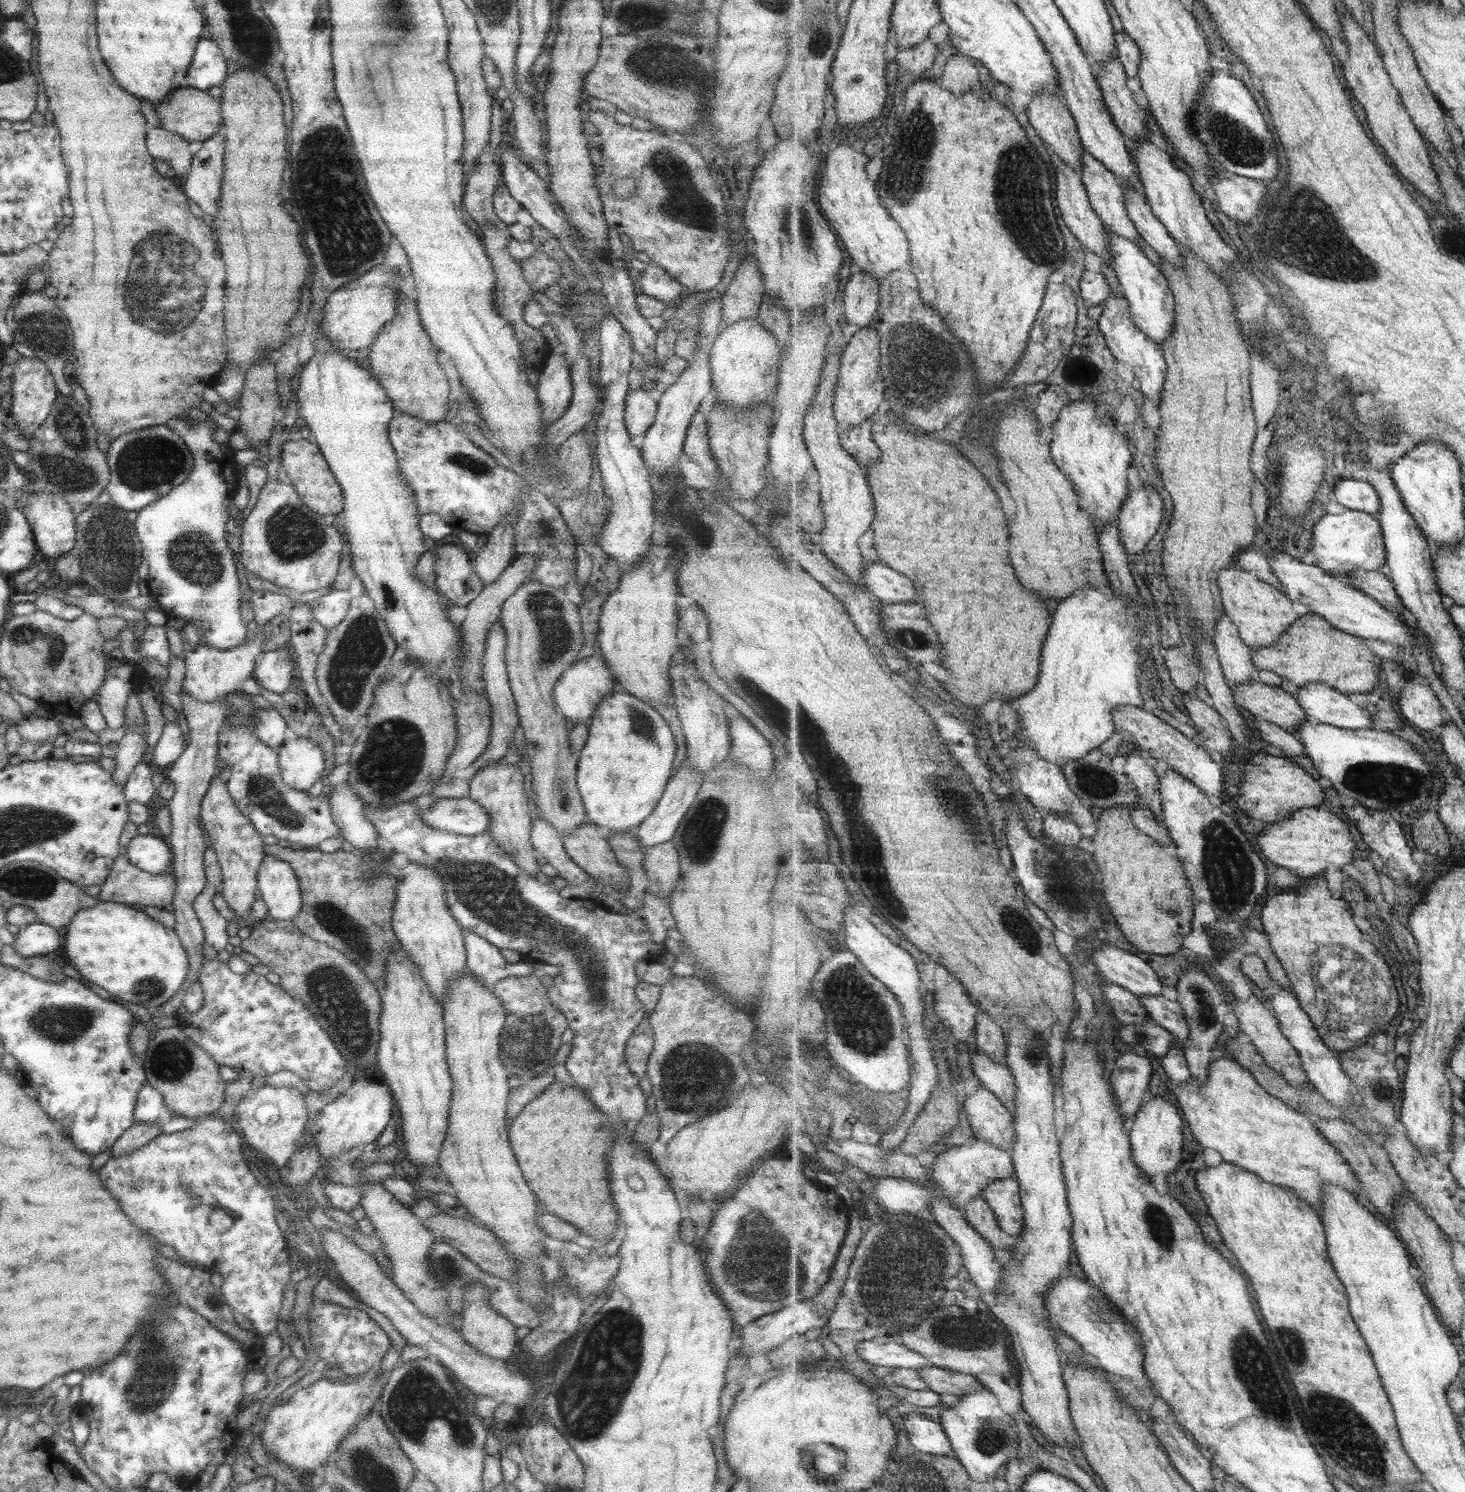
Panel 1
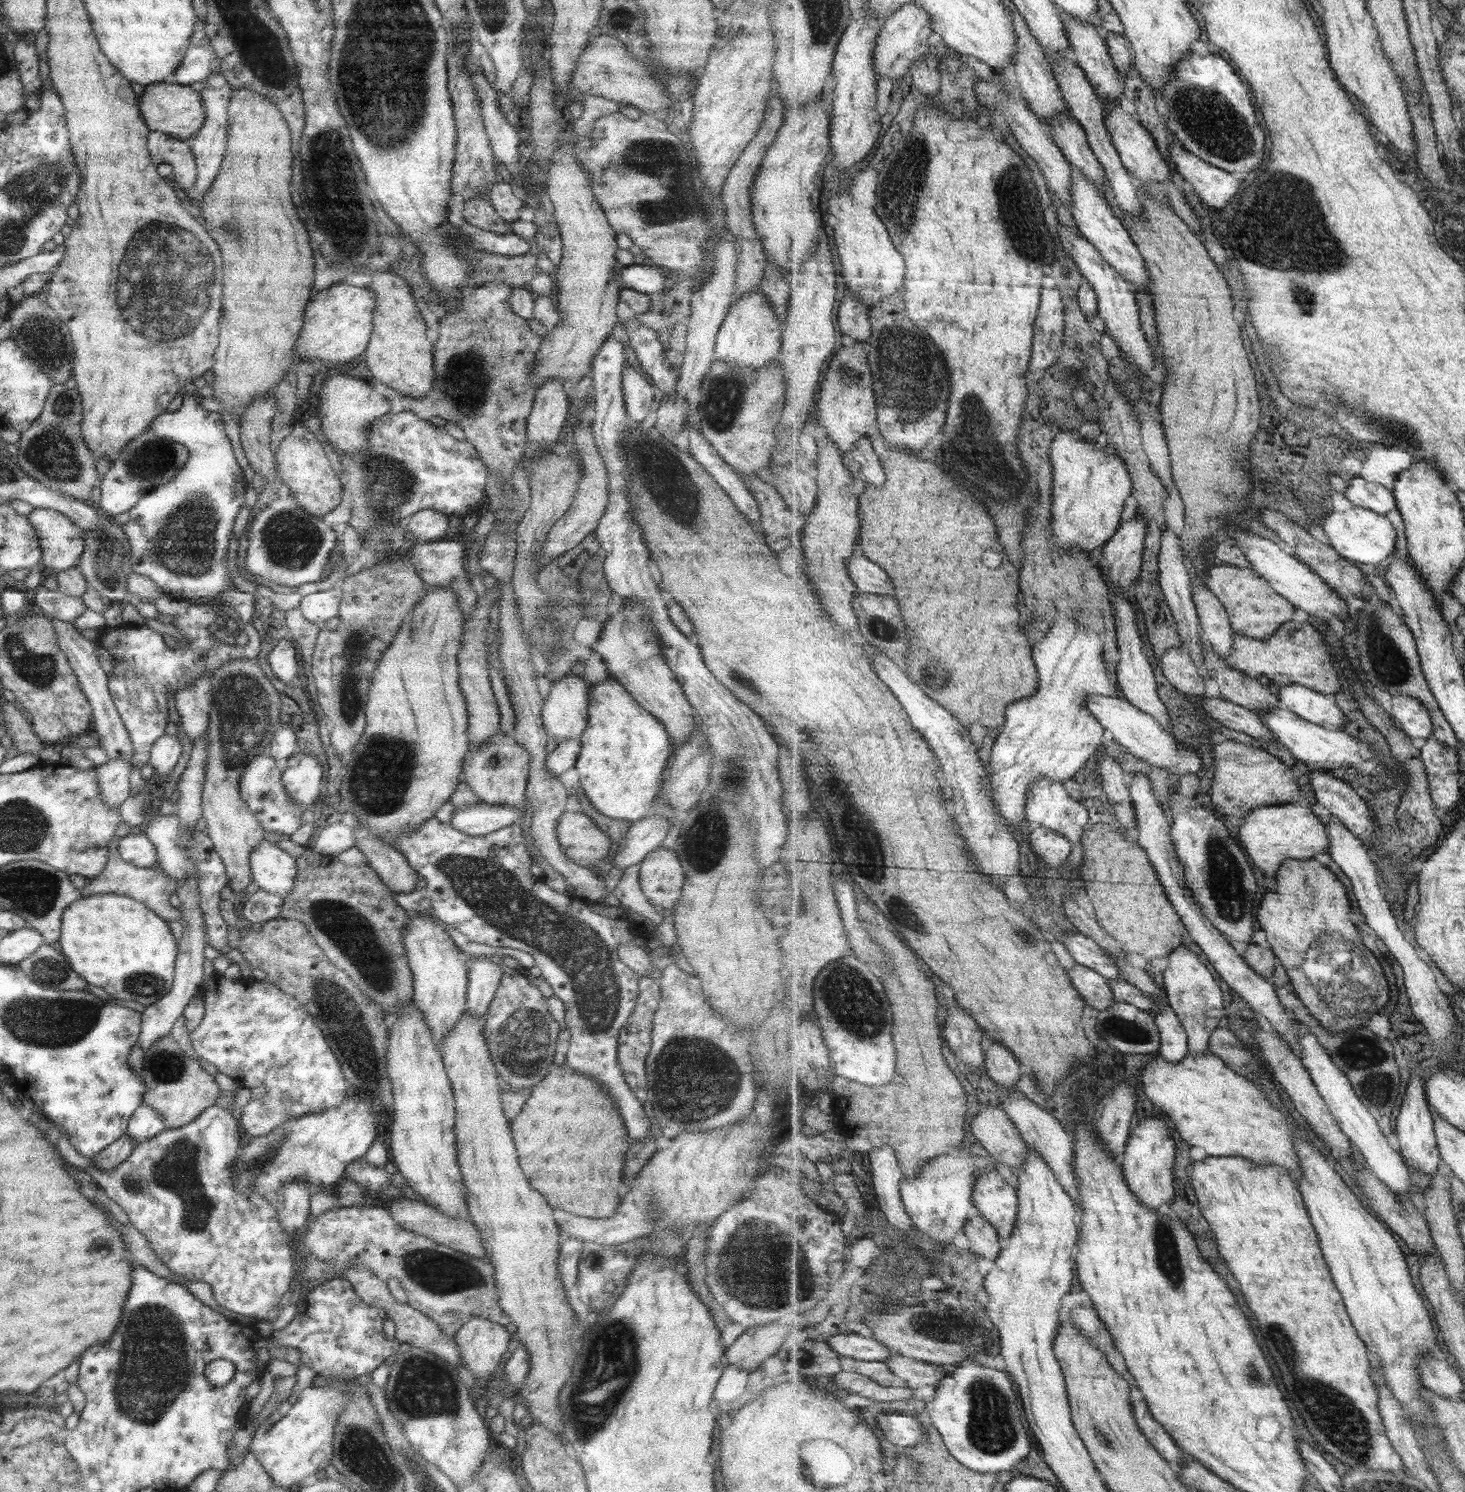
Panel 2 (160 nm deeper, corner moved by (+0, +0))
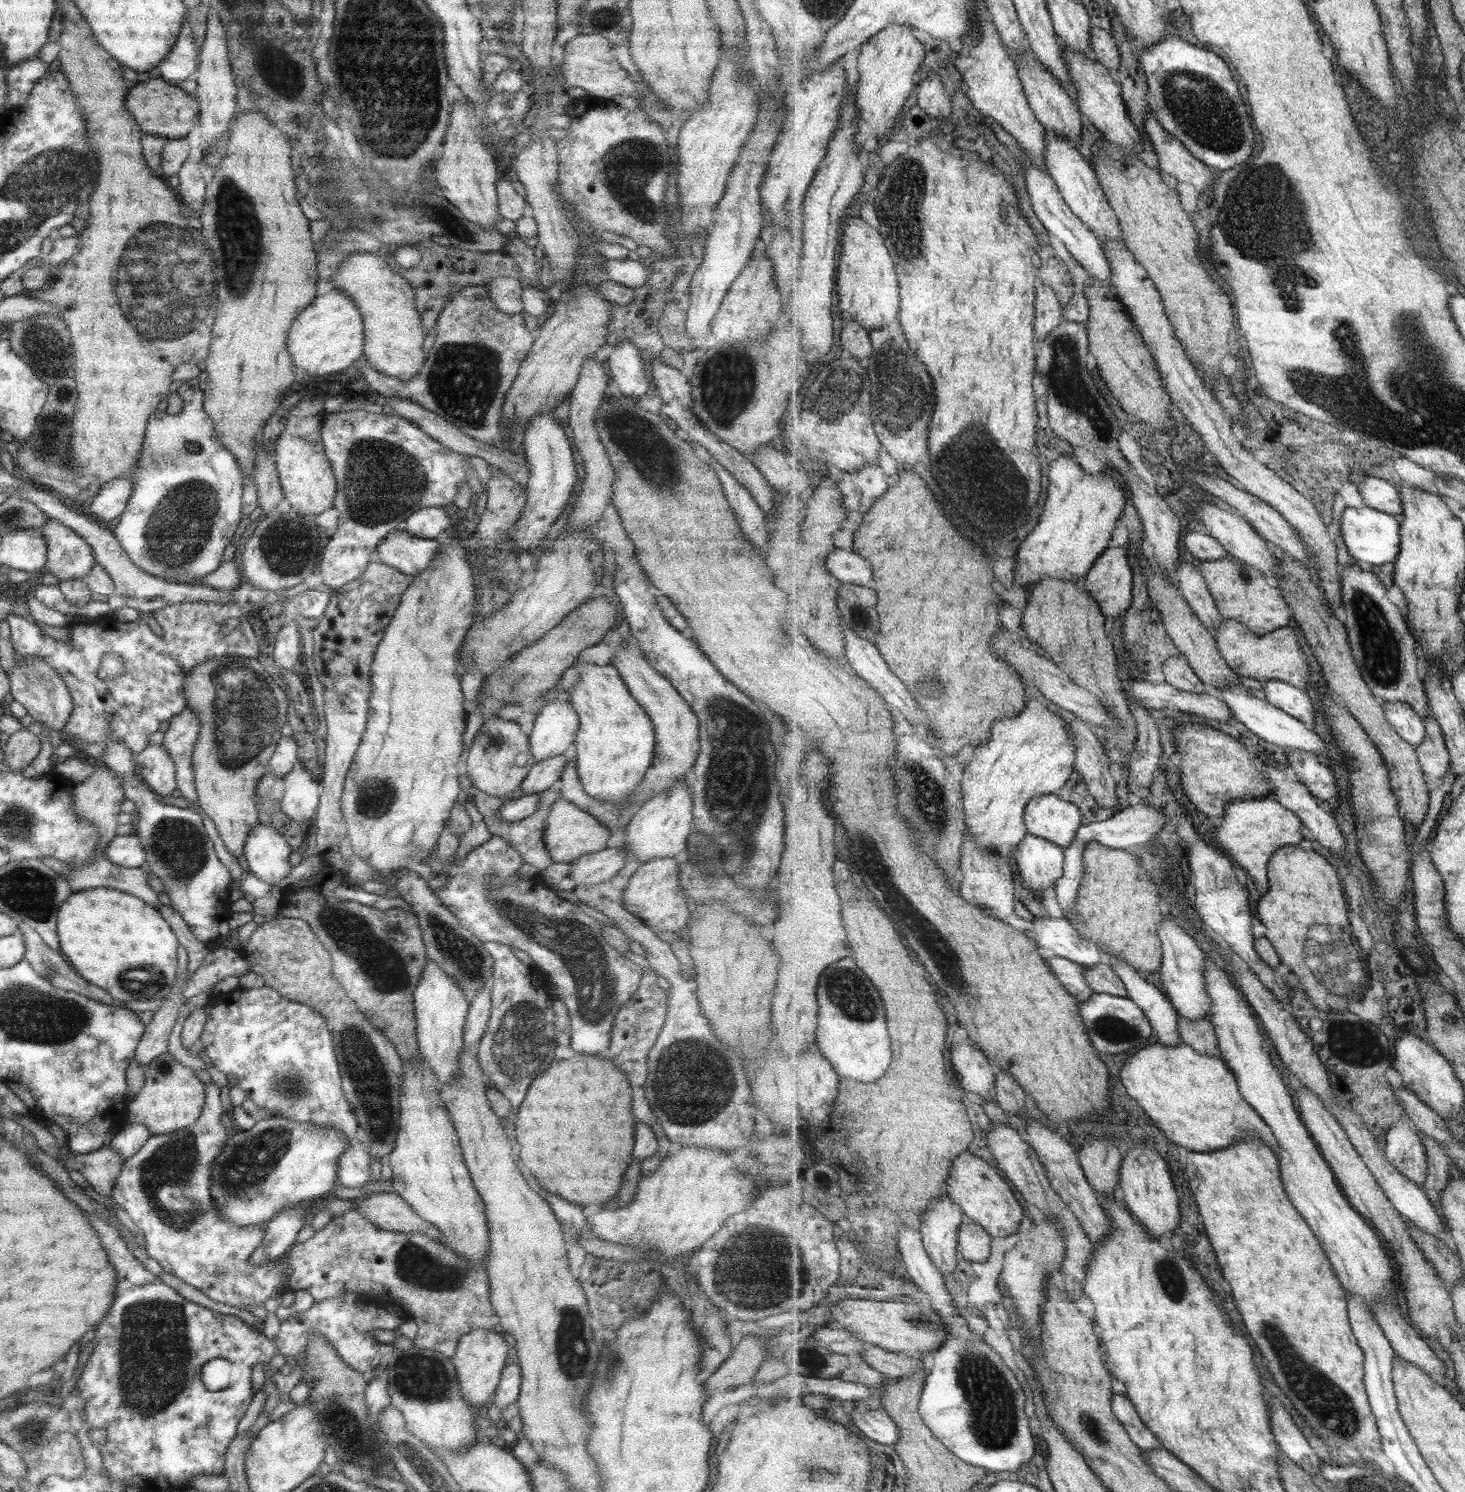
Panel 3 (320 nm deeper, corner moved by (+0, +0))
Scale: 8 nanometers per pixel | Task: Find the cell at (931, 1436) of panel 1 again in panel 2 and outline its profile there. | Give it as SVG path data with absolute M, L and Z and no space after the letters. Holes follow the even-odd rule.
M903 1412L881 1414L881 1418L876 1418L876 1425L882 1430L884 1437L900 1450L919 1446L925 1436L922 1424Z

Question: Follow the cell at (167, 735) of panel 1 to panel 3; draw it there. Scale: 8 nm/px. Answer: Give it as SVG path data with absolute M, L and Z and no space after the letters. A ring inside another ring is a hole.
M145 745L141 752L132 754L132 763L142 783L155 797L169 797L176 789L174 764L161 745Z

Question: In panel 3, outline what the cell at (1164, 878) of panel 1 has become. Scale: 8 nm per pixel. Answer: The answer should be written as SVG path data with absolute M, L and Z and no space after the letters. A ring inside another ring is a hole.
M1090 842L1084 852L1084 877L1082 880L1075 913L1077 922L1074 926L1079 935L1097 943L1103 948L1112 950L1125 963L1135 967L1139 973L1158 973L1162 966L1163 947L1159 939L1159 928L1165 920L1169 920L1166 908L1158 901L1157 886L1151 881L1152 873L1141 866L1139 857L1130 850L1115 850L1100 842Z

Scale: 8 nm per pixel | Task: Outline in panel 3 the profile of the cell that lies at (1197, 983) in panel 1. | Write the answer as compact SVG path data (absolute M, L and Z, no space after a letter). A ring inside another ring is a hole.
M1178 916L1169 917L1169 920L1163 922L1159 928L1159 939L1162 941L1164 952L1159 974L1167 996L1172 1000L1180 1016L1205 1019L1210 1015L1212 1007L1212 997L1207 992L1205 979L1207 959L1197 940L1190 935L1190 929Z

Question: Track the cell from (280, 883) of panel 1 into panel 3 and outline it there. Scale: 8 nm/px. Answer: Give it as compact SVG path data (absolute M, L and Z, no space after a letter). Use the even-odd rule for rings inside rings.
M257 821L248 830L242 846L242 858L247 862L247 870L267 884L276 884L291 865L287 856L291 854L288 843L279 832Z

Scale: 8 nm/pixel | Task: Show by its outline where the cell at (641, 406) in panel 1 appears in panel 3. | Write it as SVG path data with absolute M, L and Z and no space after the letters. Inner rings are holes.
M622 339L612 346L606 365L608 378L615 380L622 395L637 401L651 392L639 349L630 340Z

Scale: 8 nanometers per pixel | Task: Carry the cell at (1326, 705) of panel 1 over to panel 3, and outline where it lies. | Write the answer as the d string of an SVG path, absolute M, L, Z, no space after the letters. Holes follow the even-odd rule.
M1279 679L1268 680L1262 685L1265 698L1269 703L1287 711L1287 714L1298 718L1303 724L1309 727L1314 726L1317 708L1313 706L1316 697L1312 691L1301 689Z

